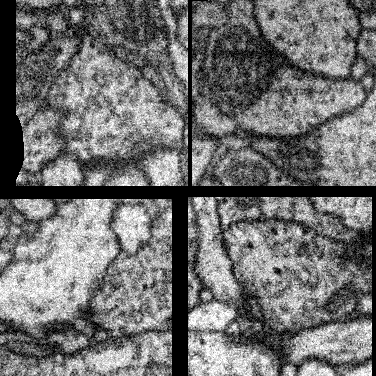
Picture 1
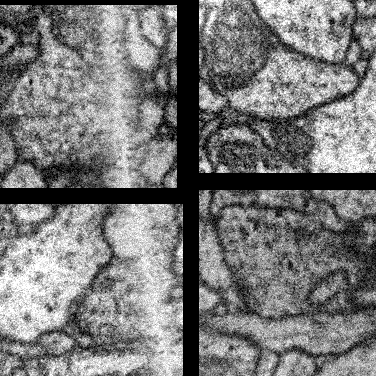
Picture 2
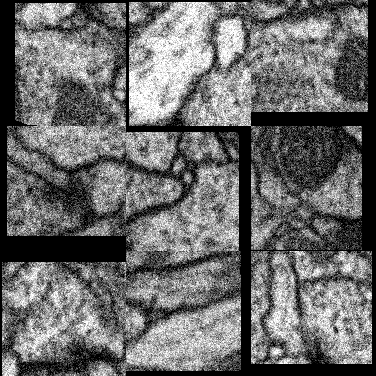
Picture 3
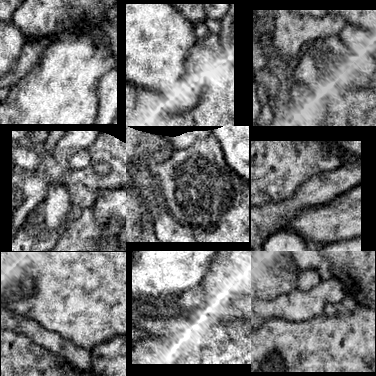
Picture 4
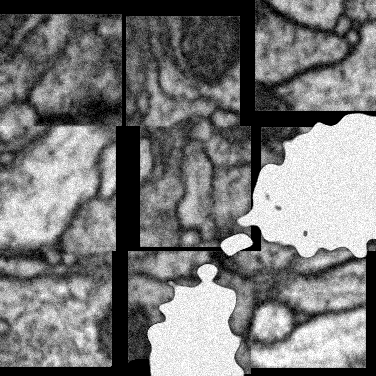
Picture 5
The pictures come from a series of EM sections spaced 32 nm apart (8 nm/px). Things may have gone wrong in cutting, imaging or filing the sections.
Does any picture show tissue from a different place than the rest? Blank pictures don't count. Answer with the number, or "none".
none

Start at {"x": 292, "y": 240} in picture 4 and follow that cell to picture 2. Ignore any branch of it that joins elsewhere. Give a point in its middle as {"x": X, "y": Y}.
{"x": 294, "y": 370}

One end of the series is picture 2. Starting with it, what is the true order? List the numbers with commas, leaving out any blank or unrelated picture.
2, 1, 3, 5, 4

